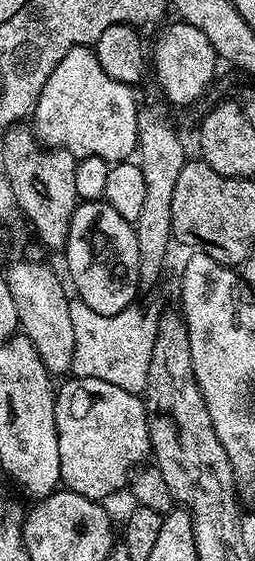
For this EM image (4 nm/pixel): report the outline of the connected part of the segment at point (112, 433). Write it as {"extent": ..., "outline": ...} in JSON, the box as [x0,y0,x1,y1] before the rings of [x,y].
{"extent":[54,377,152,501],"outline":[[[68,377],[61,383],[64,384],[61,387],[59,384],[55,392],[54,405],[61,484],[67,490],[87,499],[108,501],[115,491],[120,491],[123,487],[125,490],[129,486],[130,472],[139,468],[149,458],[152,450],[148,428],[149,408],[140,395],[126,393],[126,389],[110,385],[110,381],[98,381],[98,377]]]}

